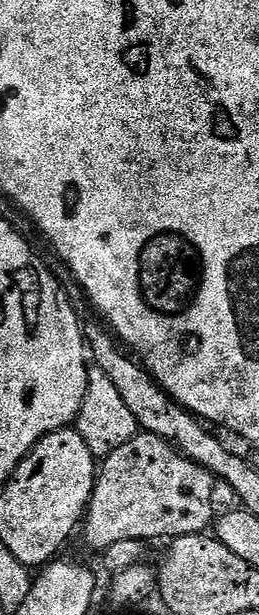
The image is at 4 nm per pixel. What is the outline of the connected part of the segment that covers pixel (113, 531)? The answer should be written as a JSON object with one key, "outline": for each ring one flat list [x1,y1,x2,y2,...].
{"outline":[[140,431,125,445,106,456,95,477,95,489,87,505,85,519,81,524,81,536,96,554,106,552,113,542,130,540,163,540,177,536,198,536,206,533,217,519,215,512,215,487,217,481,207,468,202,468,169,442,157,438,157,434]]}

